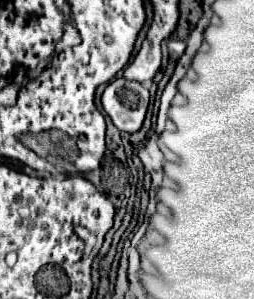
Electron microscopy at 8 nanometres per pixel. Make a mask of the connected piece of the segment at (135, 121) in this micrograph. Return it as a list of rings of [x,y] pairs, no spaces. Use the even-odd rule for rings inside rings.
[[[116,78],[102,94],[102,108],[118,130],[138,132],[148,110],[148,90],[140,82]]]

